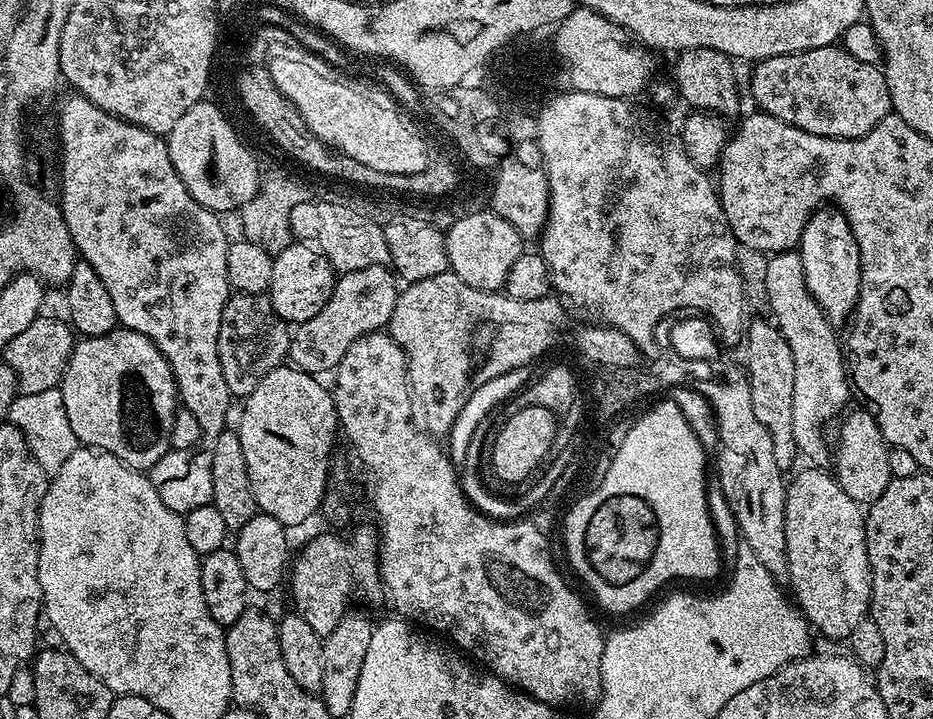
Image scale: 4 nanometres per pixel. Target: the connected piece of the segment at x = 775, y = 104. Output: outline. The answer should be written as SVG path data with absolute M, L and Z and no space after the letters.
M831 44L818 50L791 52L778 58L766 58L755 65L752 72L752 100L757 109L798 130L835 140L853 140L865 136L882 118L892 112L892 99L884 73L875 64L858 62L843 46Z

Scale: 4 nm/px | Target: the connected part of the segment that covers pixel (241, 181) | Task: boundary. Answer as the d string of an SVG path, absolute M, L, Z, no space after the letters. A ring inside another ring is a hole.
M208 98L199 100L197 104L190 106L190 110L186 110L186 114L182 114L182 118L178 118L178 122L174 122L172 129L166 133L168 153L170 162L174 162L174 170L178 170L178 178L182 178L186 190L190 190L190 194L199 204L217 214L232 211L235 213L254 199L260 188L262 171L260 172L259 166L256 165L251 150L240 141L239 134L224 117L223 110L218 105L211 104L210 100Z

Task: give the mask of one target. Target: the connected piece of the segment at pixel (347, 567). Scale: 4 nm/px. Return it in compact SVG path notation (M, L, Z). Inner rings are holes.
M360 524L348 537L339 536L336 532L324 532L316 536L300 553L295 553L290 564L290 584L292 580L292 605L291 607L312 629L314 634L325 637L338 626L343 616L349 615L348 603L355 592L380 592L380 557L378 555L378 532L375 527Z

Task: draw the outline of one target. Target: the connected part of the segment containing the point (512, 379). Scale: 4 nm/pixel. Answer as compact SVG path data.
M522 366L516 368L514 371L508 371L506 374L498 375L498 377L483 383L482 386L470 396L466 405L463 406L461 413L455 418L454 426L451 427L446 438L446 444L449 444L447 444L449 459L454 465L461 468L458 475L460 477L460 488L462 489L464 496L467 498L469 504L474 505L484 516L488 516L492 519L499 519L501 517L501 497L493 494L486 484L485 486L482 484L476 467L468 464L463 468L463 465L468 458L472 440L482 422L487 418L488 414L490 416L495 411L497 405L506 402L508 398L521 391L531 381L532 377L530 377L530 372L531 369L529 367Z

